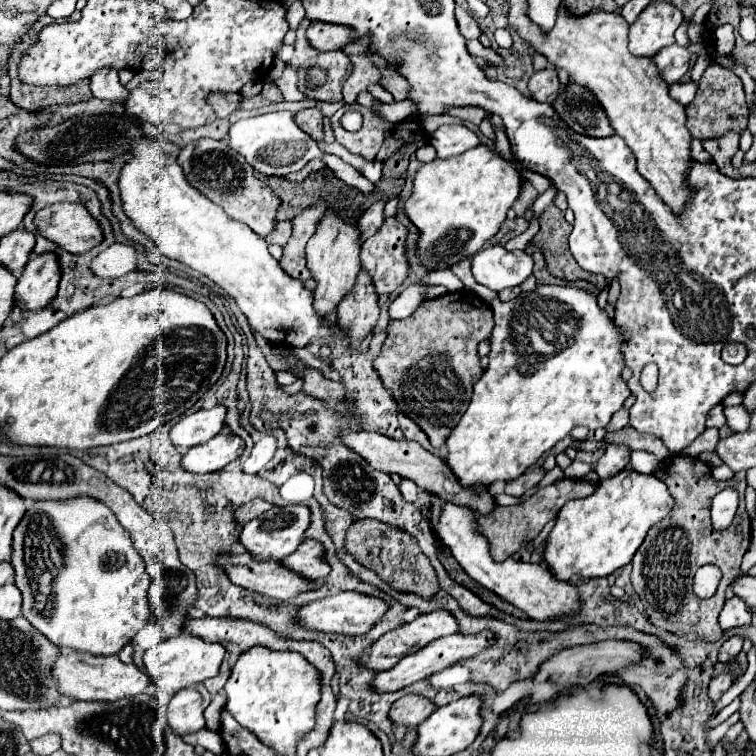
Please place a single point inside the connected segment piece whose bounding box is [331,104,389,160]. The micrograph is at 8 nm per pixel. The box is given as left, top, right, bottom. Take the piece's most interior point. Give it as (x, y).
(366, 142)

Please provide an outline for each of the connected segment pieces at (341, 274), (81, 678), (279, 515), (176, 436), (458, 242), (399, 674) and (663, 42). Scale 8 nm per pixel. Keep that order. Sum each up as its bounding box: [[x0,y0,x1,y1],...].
[[307,212,359,318],[51,652,153,702],[239,504,309,560],[169,406,225,450],[403,146,521,272],[371,632,493,692],[629,2,683,58]]

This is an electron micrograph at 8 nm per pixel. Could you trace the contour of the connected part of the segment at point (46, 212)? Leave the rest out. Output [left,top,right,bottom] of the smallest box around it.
[35,202,103,254]

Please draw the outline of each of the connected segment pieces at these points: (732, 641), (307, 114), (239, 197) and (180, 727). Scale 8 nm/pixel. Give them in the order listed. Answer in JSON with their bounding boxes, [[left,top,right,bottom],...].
[[719,636,743,664],[295,108,323,140],[179,138,279,238],[167,686,211,736]]

